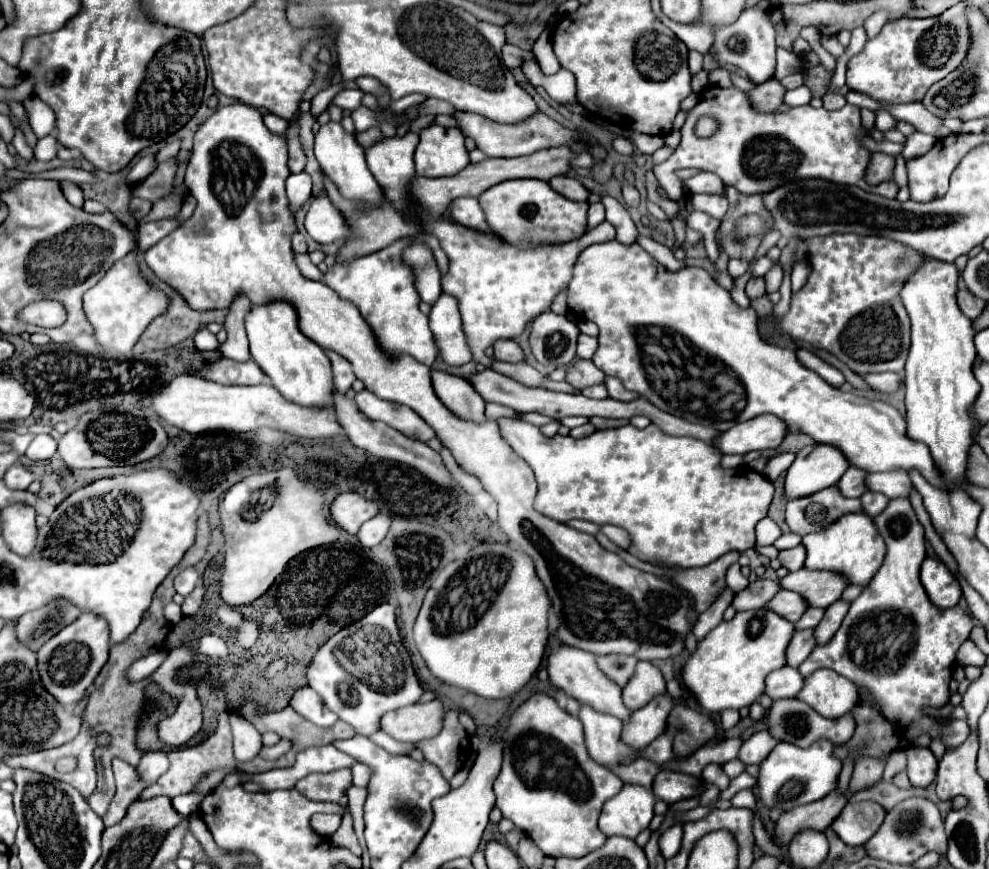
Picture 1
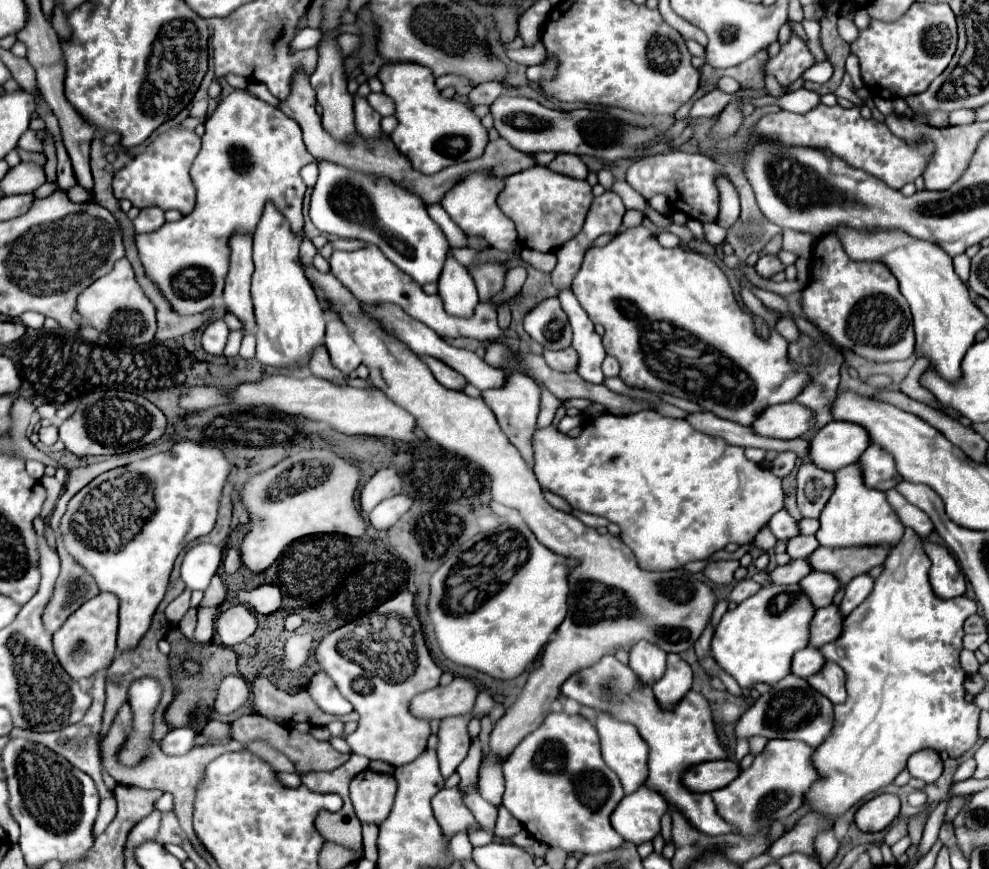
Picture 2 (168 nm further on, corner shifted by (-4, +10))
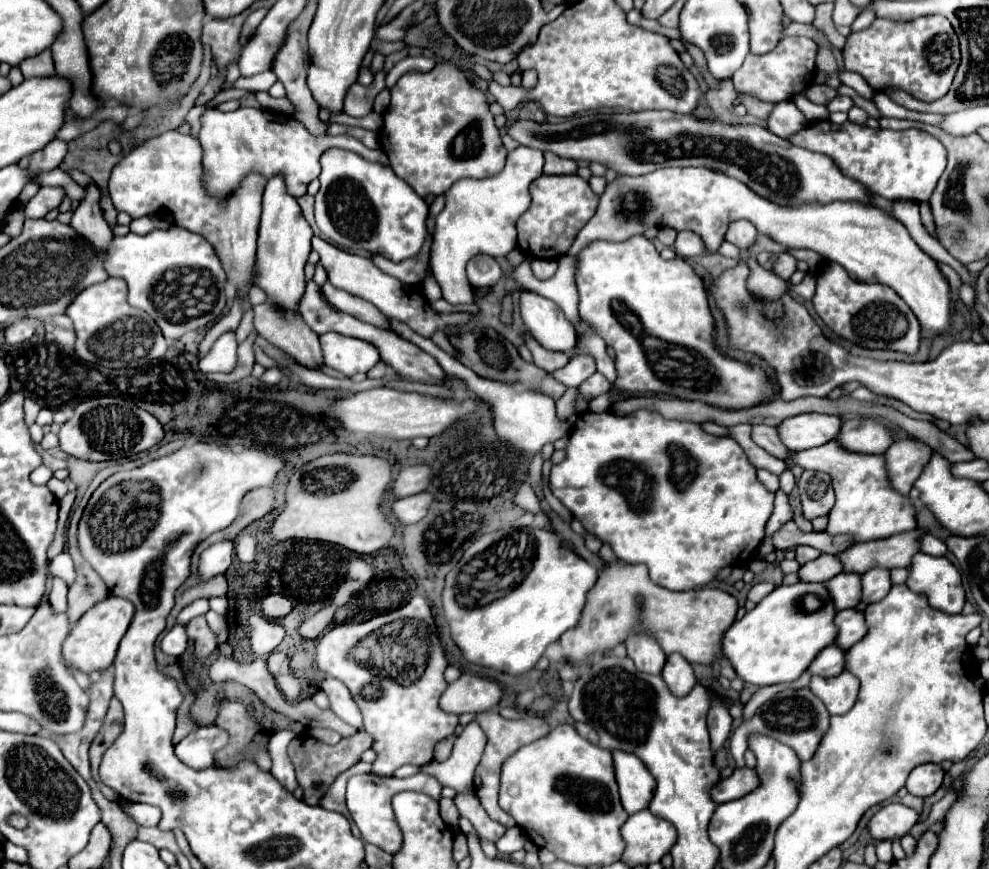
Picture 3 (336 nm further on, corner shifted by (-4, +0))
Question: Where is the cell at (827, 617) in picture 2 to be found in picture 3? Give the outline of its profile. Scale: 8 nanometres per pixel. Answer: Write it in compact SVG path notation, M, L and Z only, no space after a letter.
M858 608L840 610L836 614L836 626L840 630L838 638L836 638L836 644L844 650L848 650L852 644L860 642L864 638L864 634L868 632L864 612L860 612Z

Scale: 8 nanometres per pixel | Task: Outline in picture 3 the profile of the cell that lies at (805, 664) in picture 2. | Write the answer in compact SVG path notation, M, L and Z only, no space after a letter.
M832 644L828 648L824 648L816 660L810 664L808 672L810 674L818 674L818 676L824 676L824 678L830 678L830 676L838 676L844 672L844 664L846 664L846 652L840 650L840 646Z

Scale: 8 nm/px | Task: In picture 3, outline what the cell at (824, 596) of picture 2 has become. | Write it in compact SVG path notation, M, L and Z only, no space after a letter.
M838 574L832 580L828 580L828 590L834 598L834 604L838 610L844 608L856 608L860 604L860 574Z

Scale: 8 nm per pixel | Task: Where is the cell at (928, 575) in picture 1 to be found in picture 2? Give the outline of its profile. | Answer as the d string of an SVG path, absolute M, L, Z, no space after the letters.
M924 542L924 550L932 562L928 574L930 574L930 584L934 588L934 594L944 600L962 596L966 590L966 580L952 554L944 546L932 542Z

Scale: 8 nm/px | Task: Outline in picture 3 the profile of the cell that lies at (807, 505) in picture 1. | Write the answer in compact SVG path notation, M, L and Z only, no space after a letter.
M804 470L802 478L798 480L800 488L800 500L804 508L804 516L808 520L816 516L824 516L834 506L834 490L828 474L824 472L812 472Z

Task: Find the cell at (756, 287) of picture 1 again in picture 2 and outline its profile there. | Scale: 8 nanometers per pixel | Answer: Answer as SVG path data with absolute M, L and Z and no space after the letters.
M760 256L760 260L756 262L754 268L762 278L772 278L776 272L784 270L782 262L776 256Z

